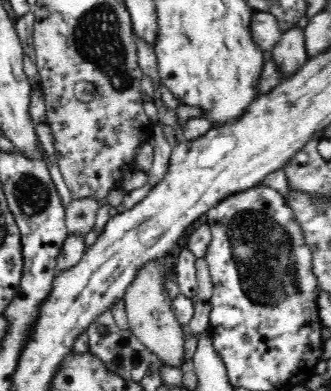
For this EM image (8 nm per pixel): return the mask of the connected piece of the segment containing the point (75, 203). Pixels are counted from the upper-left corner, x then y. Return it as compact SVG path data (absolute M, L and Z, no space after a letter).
M86 197L72 200L69 206L65 207L65 223L68 232L88 234L95 225L96 212L100 207L98 198Z

